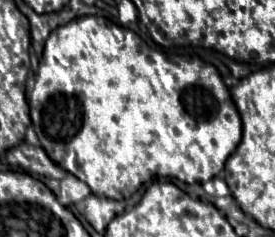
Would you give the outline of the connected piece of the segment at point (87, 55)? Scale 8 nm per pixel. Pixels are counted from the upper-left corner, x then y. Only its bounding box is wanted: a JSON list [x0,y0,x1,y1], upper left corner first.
[27,16,241,200]

